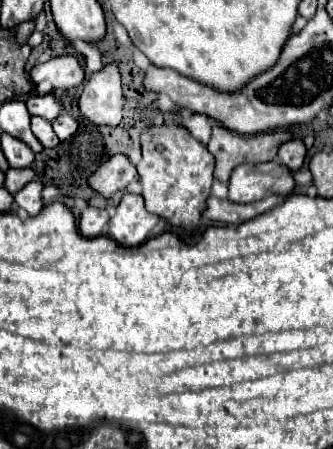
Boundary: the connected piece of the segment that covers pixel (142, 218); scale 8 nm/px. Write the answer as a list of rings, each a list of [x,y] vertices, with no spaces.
[[[126,192],[116,208],[116,214],[110,218],[110,236],[122,244],[122,246],[140,246],[142,242],[148,240],[152,228],[158,224],[158,216],[156,214],[150,214],[146,208],[144,208],[144,198],[140,194],[130,194]]]

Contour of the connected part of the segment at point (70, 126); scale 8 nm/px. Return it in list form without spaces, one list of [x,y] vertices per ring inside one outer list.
[[[60,114],[54,122],[52,122],[52,128],[56,132],[56,136],[60,138],[60,142],[68,140],[76,130],[78,130],[78,122],[70,116],[70,114]]]

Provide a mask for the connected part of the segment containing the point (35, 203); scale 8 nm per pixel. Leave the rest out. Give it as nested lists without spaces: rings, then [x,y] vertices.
[[[32,180],[32,182],[28,182],[28,186],[24,186],[24,190],[20,190],[20,194],[14,196],[14,202],[20,208],[24,208],[28,212],[28,216],[36,216],[44,206],[40,192],[42,192],[42,182]]]

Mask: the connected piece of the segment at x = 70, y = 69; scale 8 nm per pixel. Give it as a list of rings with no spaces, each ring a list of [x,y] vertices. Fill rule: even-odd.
[[[58,56],[44,64],[36,64],[30,70],[30,78],[34,84],[48,80],[58,90],[78,88],[84,82],[84,70],[74,56]]]

